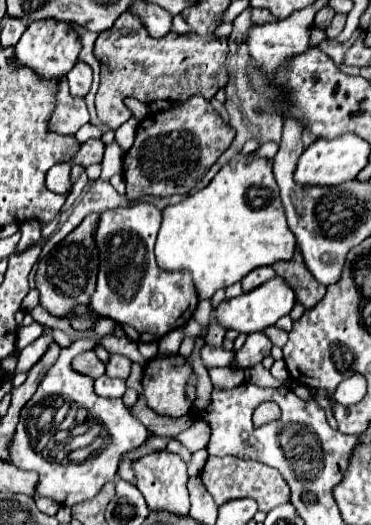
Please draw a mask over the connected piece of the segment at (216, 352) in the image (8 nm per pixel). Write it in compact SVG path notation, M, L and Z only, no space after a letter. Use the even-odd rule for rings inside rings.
M204 345L200 357L206 367L232 367L234 363L234 351L228 351L224 347L214 347L214 345Z

